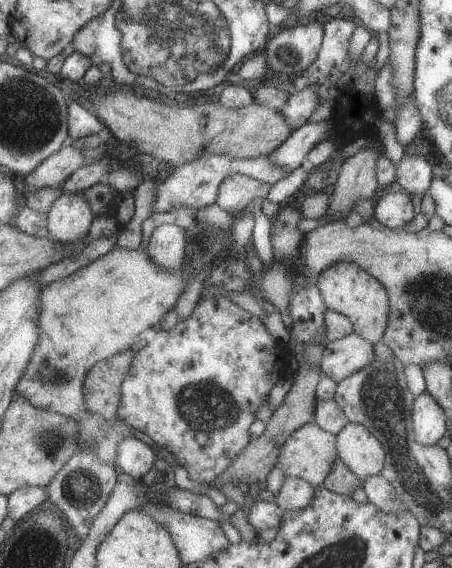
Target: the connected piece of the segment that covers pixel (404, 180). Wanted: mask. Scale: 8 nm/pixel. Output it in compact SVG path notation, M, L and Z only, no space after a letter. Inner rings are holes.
M404 155L396 167L396 188L403 188L411 197L427 193L432 179L431 165L423 156Z

